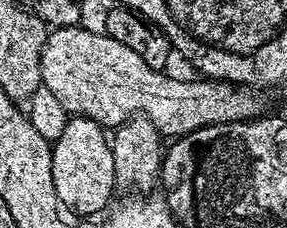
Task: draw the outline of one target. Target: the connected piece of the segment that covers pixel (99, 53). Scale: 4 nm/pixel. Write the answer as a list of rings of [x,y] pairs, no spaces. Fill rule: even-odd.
[[[79,25],[51,30],[42,46],[42,86],[52,89],[56,101],[60,101],[71,116],[90,118],[103,129],[115,129],[134,116],[142,116],[152,121],[163,136],[181,137],[201,127],[211,127],[214,123],[240,123],[263,114],[262,103],[249,86],[215,81],[209,77],[173,79],[165,75],[165,70],[150,66],[144,57],[140,57],[140,53],[128,49],[128,45],[120,45],[120,41],[111,35],[101,30],[85,31],[84,28]]]

